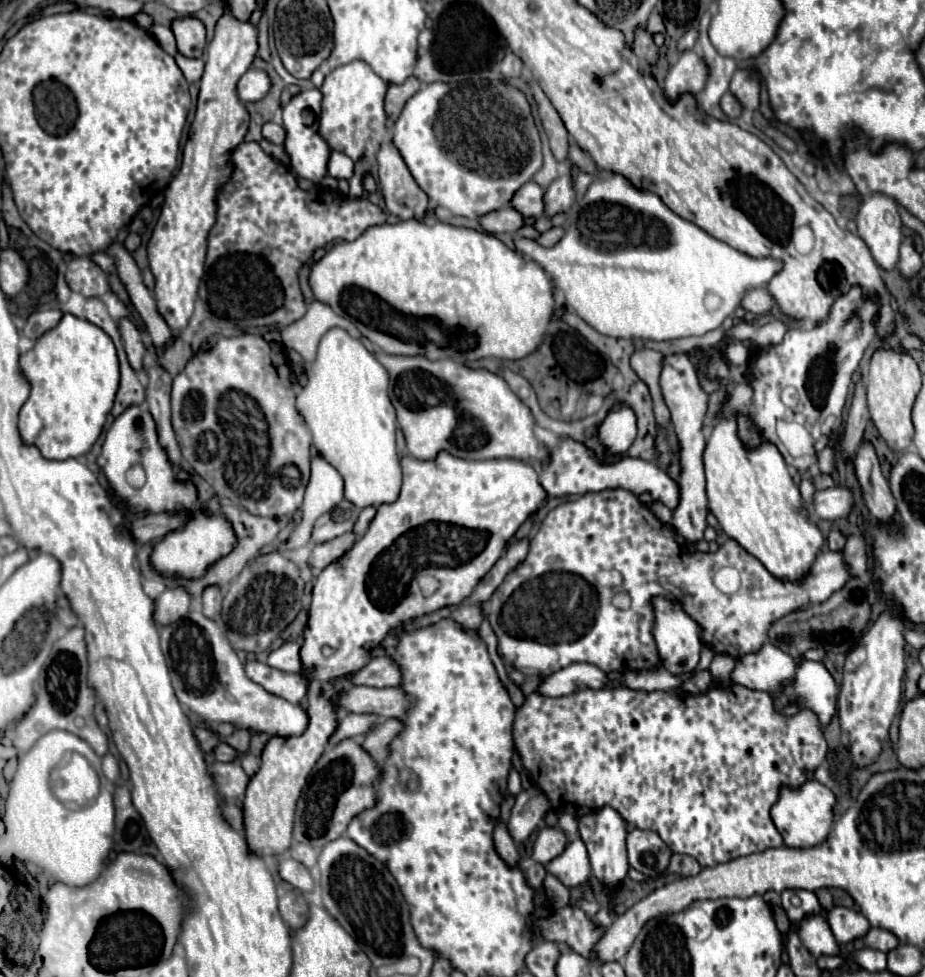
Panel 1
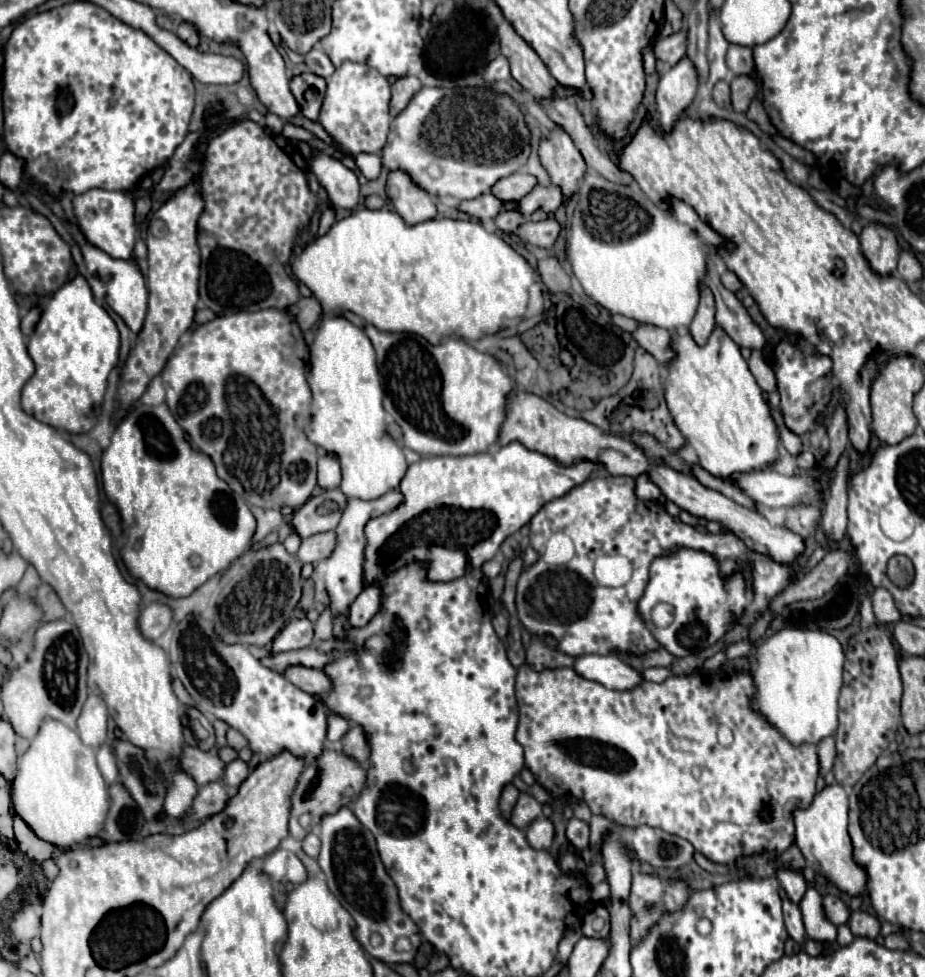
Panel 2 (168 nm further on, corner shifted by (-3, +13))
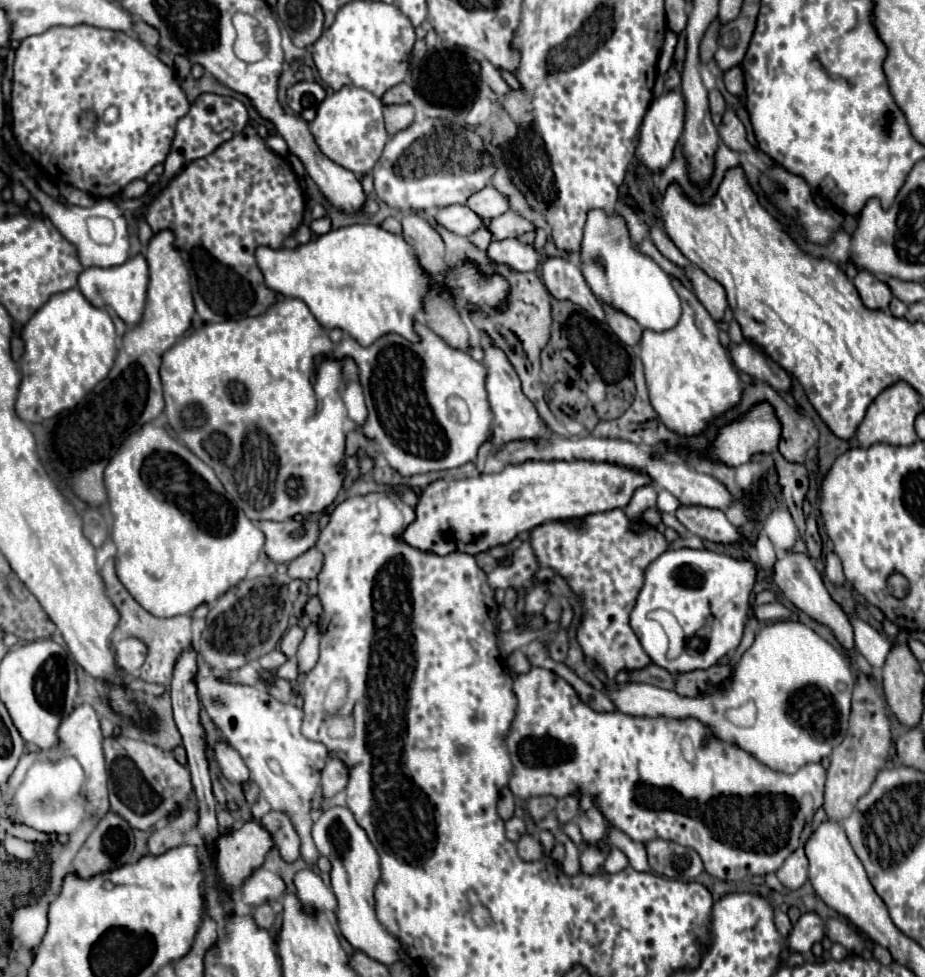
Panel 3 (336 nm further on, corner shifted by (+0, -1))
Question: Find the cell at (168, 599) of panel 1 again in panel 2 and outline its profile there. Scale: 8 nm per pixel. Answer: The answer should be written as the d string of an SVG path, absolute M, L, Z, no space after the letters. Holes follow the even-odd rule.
M153 602L149 604L137 618L137 628L139 632L151 640L151 642L157 642L157 638L161 634L165 634L173 624L173 618L171 618L171 610L165 606L165 604L159 604L159 602Z

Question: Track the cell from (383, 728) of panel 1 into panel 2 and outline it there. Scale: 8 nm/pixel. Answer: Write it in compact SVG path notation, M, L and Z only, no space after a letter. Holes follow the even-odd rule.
M351 724L351 728L347 730L347 734L341 740L341 752L349 758L353 758L357 764L365 766L365 762L369 760L369 744L365 742L365 734L361 730L361 726Z

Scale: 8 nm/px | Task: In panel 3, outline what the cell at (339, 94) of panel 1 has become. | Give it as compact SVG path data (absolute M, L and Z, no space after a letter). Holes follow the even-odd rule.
M344 86L332 96L324 98L314 122L310 122L310 132L324 156L340 164L342 168L364 176L372 172L374 164L378 162L378 156L382 154L384 144L390 138L384 128L382 108L382 100L372 92L366 92L364 88Z

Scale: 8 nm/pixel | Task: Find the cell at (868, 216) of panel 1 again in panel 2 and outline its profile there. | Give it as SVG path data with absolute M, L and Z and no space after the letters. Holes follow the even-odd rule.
M869 224L861 234L861 252L873 272L881 276L889 276L895 272L899 246L891 230L881 228L877 224Z

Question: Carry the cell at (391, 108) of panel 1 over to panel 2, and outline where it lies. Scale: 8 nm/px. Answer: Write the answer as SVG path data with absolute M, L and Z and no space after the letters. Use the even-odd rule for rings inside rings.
M403 76L395 84L391 84L391 116L403 112L419 90L421 90L421 82L415 76Z

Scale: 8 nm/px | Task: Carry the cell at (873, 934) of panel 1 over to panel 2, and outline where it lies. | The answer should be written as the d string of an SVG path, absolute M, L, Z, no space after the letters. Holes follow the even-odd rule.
M851 912L849 916L849 928L853 932L853 936L863 936L863 938L869 938L869 940L875 940L881 926L879 926L879 920L873 916L873 914L867 914L867 912Z

